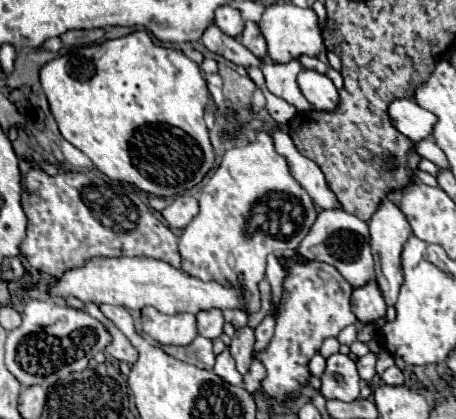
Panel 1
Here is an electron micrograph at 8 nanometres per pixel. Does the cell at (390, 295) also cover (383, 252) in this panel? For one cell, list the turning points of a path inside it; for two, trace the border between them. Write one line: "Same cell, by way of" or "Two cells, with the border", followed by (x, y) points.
Same cell, by way of (392, 286)

